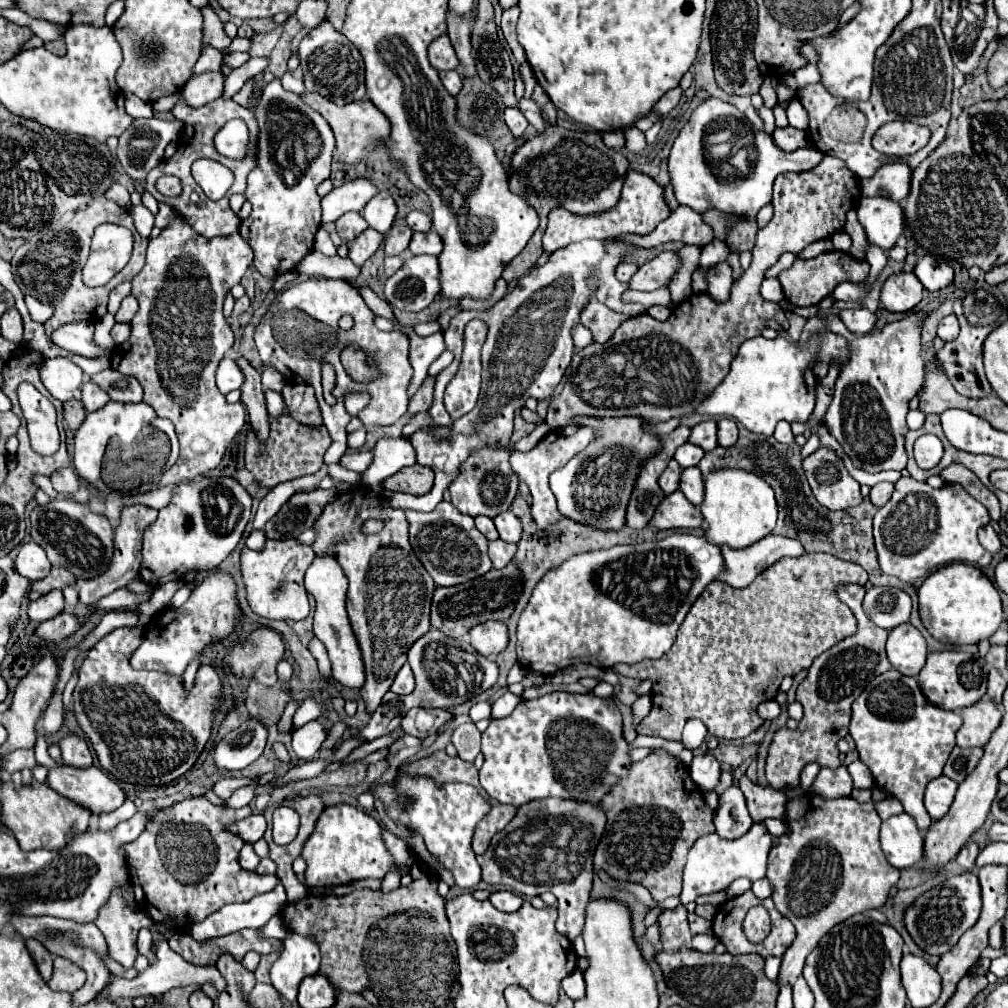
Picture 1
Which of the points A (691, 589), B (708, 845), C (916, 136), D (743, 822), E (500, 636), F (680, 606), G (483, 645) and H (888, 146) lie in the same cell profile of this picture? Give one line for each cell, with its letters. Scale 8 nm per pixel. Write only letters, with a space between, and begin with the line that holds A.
A F
B
C H
D
E G

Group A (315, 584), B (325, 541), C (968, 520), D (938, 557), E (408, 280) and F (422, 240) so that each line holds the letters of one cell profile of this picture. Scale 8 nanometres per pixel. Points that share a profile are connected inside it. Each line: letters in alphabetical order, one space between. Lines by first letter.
A
B
C D
E
F

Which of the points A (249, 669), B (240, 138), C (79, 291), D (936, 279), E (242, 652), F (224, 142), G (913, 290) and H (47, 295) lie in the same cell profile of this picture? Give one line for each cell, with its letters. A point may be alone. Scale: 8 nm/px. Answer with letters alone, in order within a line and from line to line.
A E
B F
C H
D
G

